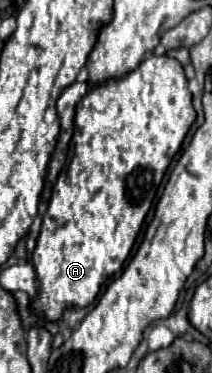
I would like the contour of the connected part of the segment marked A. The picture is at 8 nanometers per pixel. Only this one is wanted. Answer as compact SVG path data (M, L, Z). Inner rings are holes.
M148 55L138 69L130 71L126 77L106 81L82 97L74 115L72 155L52 187L40 237L32 253L32 263L40 281L40 295L34 301L34 311L38 315L56 321L66 307L90 305L100 293L100 287L122 269L156 197L156 189L172 157L182 147L194 119L196 111L192 107L192 93L188 91L184 67L168 55ZM118 177L124 181L124 189L116 183Z

